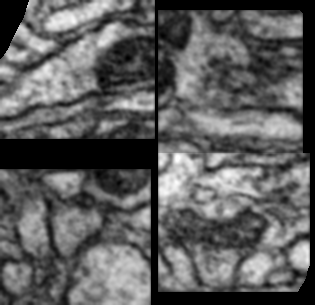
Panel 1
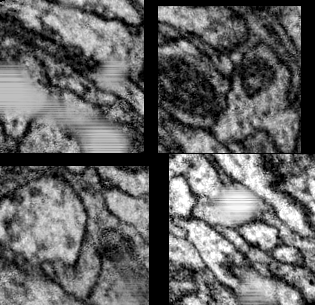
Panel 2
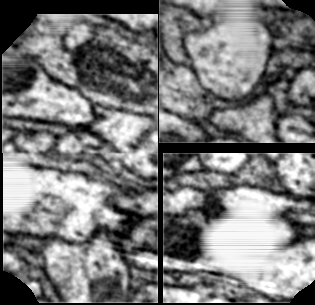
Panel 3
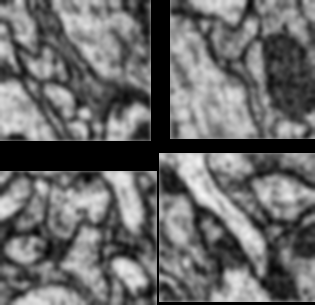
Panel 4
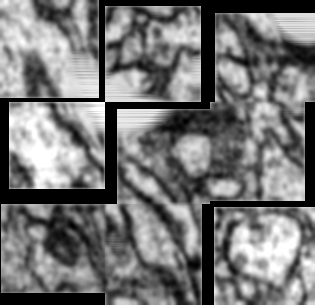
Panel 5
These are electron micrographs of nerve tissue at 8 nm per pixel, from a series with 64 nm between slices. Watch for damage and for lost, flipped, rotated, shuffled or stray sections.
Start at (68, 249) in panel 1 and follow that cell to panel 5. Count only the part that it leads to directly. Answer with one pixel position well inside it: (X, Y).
(187, 89)

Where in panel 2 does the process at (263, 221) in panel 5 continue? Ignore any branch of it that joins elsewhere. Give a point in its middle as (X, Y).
(43, 221)

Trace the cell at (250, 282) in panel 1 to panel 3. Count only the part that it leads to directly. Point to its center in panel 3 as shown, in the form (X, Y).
(78, 34)

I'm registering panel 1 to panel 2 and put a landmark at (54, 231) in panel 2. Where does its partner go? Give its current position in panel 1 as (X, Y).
(124, 280)

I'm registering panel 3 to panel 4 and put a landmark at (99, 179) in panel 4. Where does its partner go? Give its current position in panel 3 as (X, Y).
(309, 202)

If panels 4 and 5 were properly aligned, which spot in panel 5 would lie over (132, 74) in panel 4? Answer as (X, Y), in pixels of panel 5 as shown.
(302, 48)

